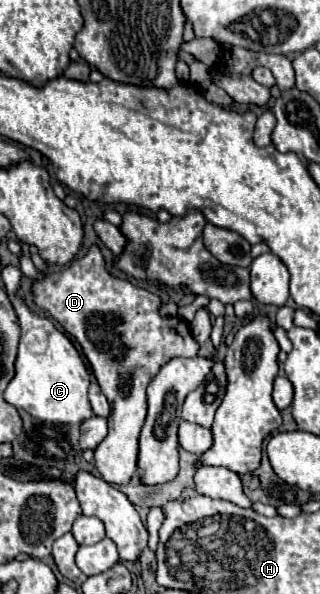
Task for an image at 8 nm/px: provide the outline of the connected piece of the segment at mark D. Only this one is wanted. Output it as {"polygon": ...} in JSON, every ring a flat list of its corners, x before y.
{"polygon":[[96,244,82,258,74,258,68,268,44,272,42,280,32,280,32,296,82,346,102,394,112,404,108,436,94,450,94,464,106,482,128,484,136,472,136,450,146,418,148,384,172,358,198,356,200,346,192,336,190,324,180,316,160,314,160,296,112,276]]}

